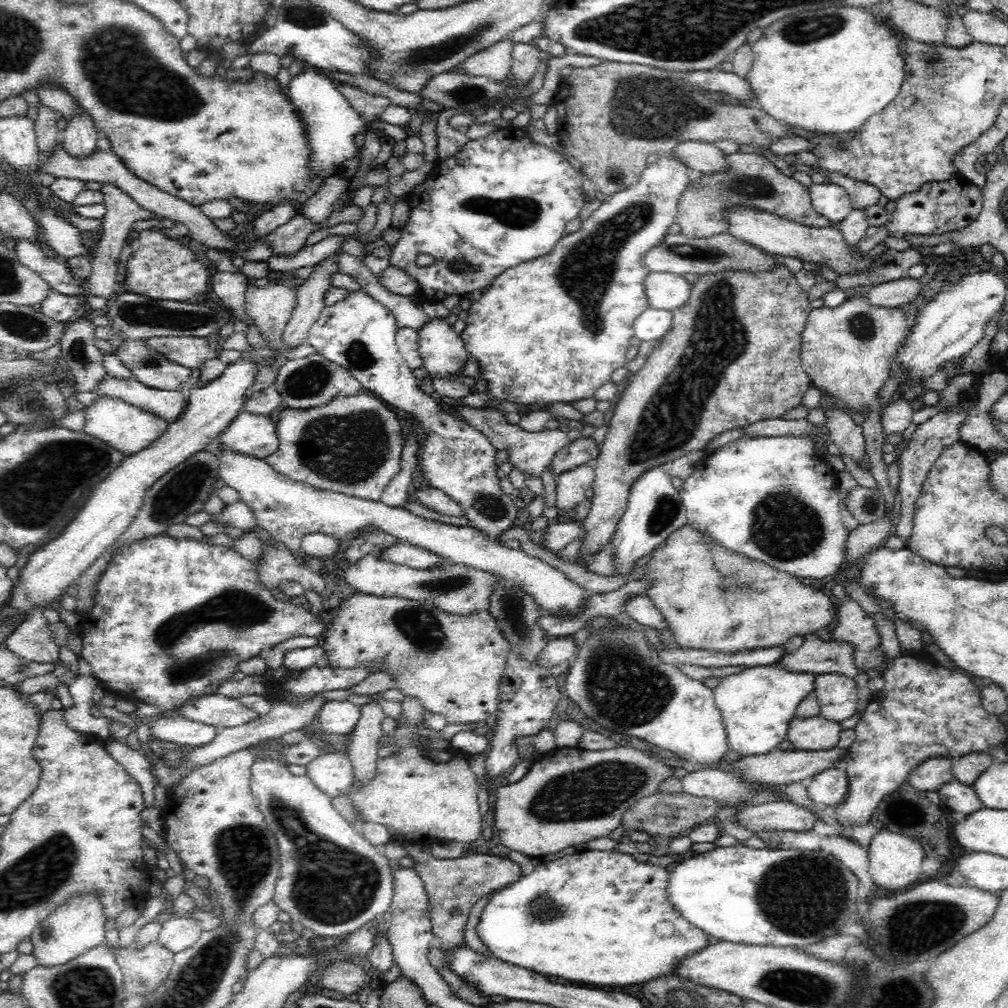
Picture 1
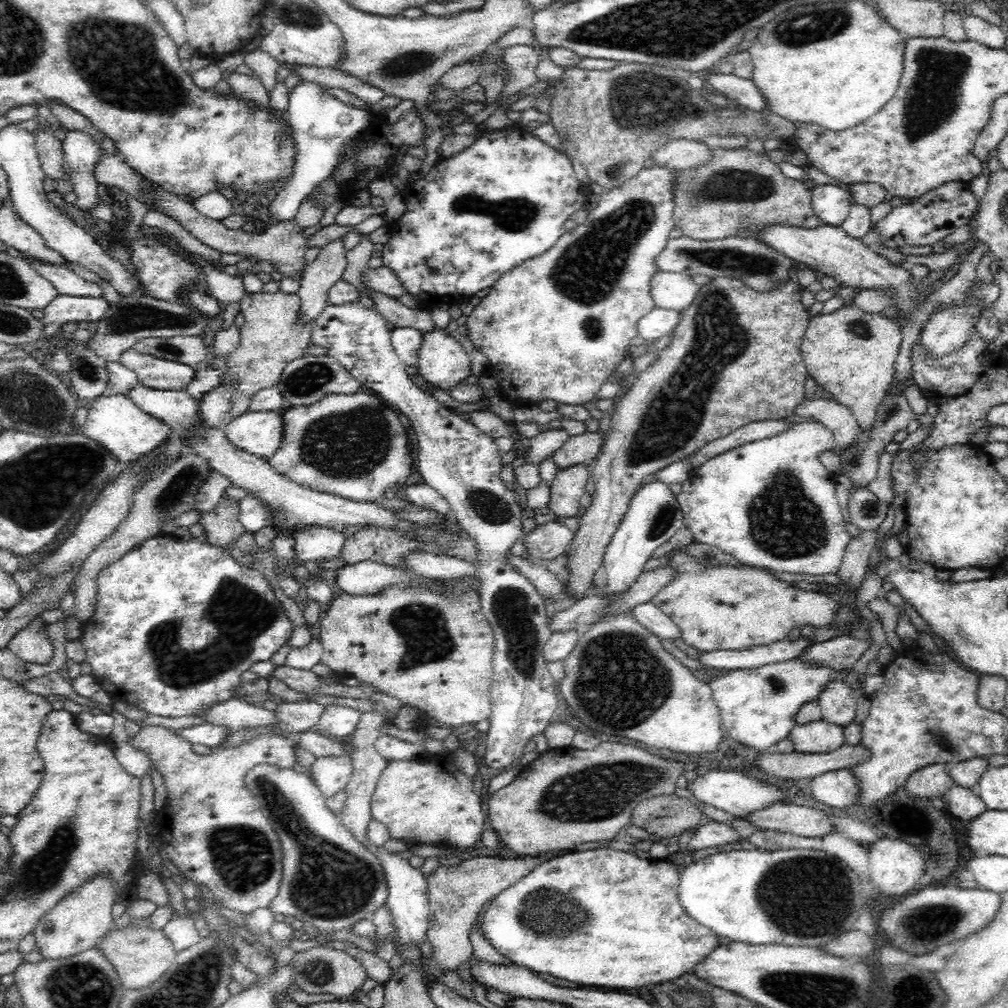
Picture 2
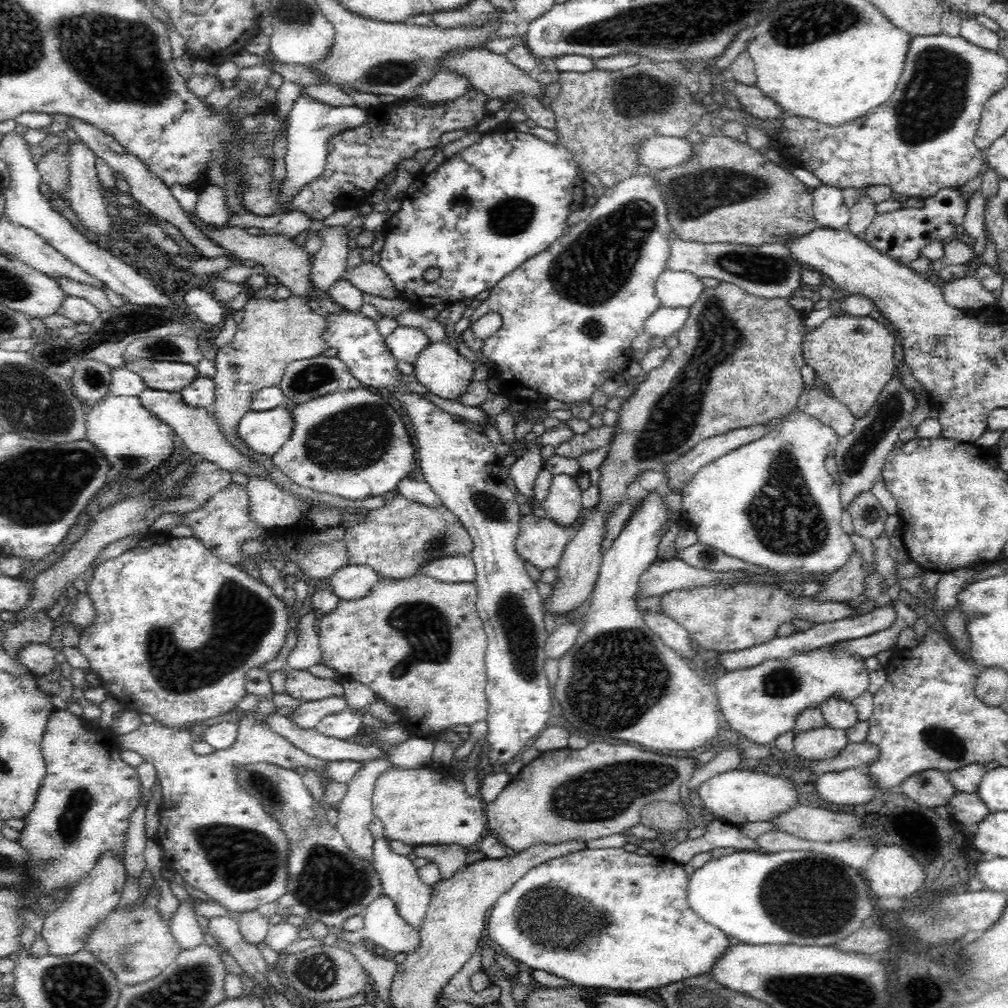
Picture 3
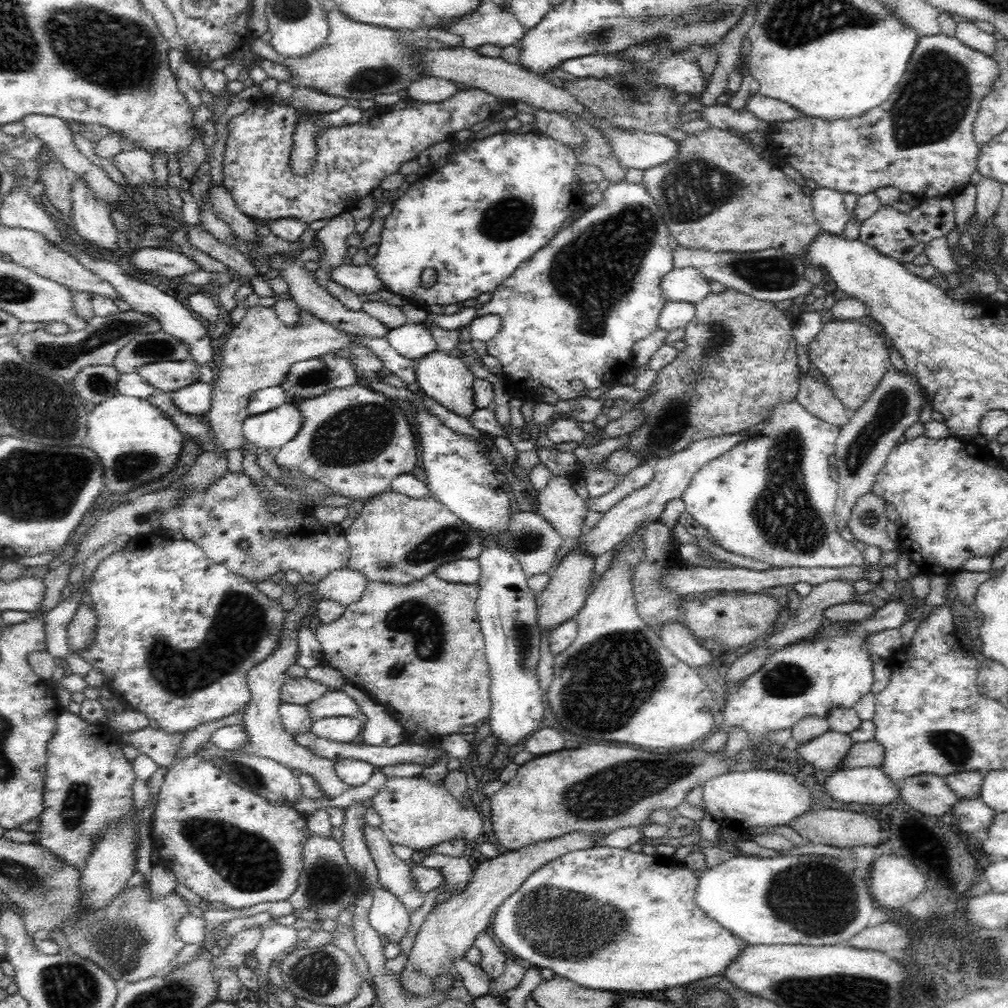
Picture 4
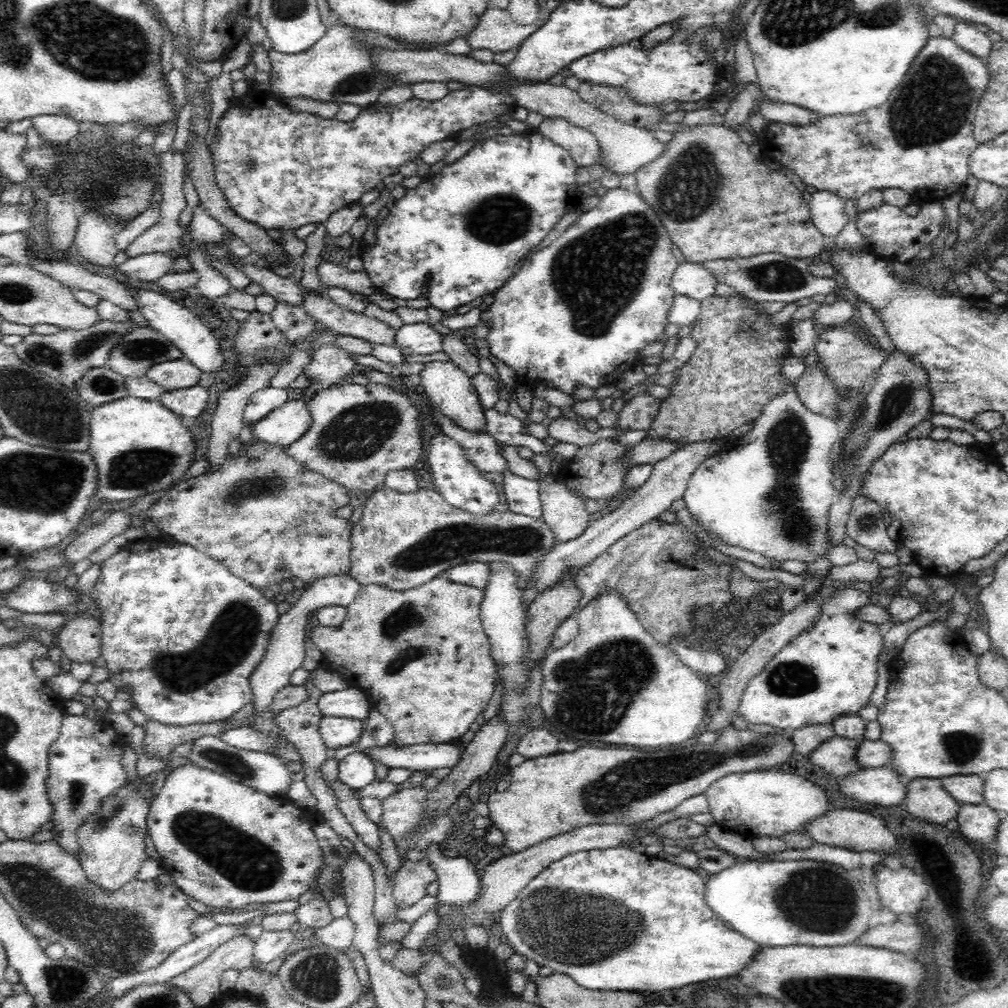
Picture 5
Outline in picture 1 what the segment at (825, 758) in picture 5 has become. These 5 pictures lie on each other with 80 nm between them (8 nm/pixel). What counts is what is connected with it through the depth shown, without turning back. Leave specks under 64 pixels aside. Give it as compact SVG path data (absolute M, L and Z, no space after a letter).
M821 715L811 718L790 720L787 740L795 750L816 751L832 749L839 740L841 728L838 722L827 720Z

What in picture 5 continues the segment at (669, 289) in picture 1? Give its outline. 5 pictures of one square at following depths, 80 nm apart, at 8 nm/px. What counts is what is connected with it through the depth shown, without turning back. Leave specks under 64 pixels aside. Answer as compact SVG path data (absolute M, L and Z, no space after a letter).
M690 262L679 264L671 279L675 296L686 296L699 302L713 296L716 284L717 280L708 270Z

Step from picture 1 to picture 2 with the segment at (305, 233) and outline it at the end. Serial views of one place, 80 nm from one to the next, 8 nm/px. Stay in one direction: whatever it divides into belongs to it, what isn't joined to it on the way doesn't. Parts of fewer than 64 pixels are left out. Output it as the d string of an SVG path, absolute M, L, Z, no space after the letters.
M102 153L100 155L98 162L94 162L94 177L98 184L118 188L127 195L136 198L145 204L148 210L152 209L170 216L179 222L192 237L223 254L248 255L248 257L260 258L260 261L270 262L276 267L275 276L277 277L299 278L299 273L305 270L303 257L309 248L308 237L303 234L305 228L298 226L295 220L276 223L254 233L247 233L241 228L230 230L219 220L202 216L194 208L193 203L184 200L184 197L179 197L174 193L170 194L154 183L144 181L144 178L132 170L117 153L112 155Z

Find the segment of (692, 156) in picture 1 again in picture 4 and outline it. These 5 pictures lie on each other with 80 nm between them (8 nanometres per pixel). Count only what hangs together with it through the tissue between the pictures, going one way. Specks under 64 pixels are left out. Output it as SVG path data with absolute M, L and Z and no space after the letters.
M598 121L595 126L609 138L613 153L625 168L646 170L670 162L679 149L679 142L663 134L648 134L642 131L622 131Z

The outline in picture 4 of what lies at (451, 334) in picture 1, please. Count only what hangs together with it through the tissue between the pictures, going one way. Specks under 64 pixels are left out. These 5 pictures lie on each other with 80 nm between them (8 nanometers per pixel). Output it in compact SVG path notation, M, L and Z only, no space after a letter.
M430 350L426 356L418 359L415 364L416 385L424 394L433 398L438 404L450 412L468 419L468 414L474 410L472 403L472 386L475 380L473 373L460 357L452 356L444 350Z

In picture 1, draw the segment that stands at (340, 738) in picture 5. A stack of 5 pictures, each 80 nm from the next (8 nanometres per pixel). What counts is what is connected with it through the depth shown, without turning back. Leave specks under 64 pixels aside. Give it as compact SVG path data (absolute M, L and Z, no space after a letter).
M326 700L320 706L318 727L324 733L342 735L354 731L361 716L361 706L346 700Z

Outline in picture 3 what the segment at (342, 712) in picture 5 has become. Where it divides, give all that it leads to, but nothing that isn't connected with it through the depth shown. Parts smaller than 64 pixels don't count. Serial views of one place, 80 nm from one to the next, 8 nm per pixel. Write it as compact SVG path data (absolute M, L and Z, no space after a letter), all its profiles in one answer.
M328 697L322 700L303 701L296 708L288 708L291 722L304 730L315 729L320 719L328 714L335 714L340 710L346 710L347 702L345 697Z

